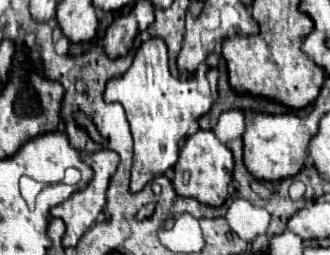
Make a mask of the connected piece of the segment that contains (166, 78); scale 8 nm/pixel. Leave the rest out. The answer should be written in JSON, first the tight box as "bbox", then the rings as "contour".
{"bbox":[105,39,218,193],"contour":[[[163,39],[145,41],[133,59],[129,71],[117,79],[111,79],[105,89],[105,101],[117,101],[123,105],[127,121],[131,125],[131,135],[135,139],[133,167],[131,167],[131,193],[139,193],[153,177],[163,175],[179,159],[179,145],[187,137],[191,123],[205,115],[218,97],[218,70],[210,68],[207,79],[211,83],[211,93],[201,95],[197,89],[197,79],[190,77],[182,81],[169,73],[168,49]]]}

